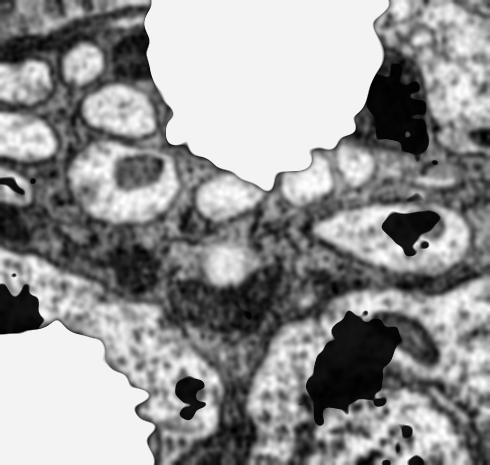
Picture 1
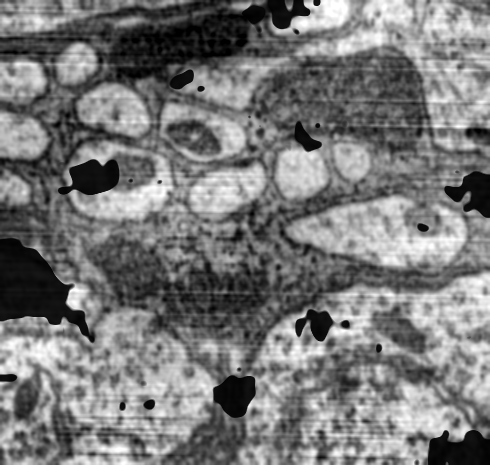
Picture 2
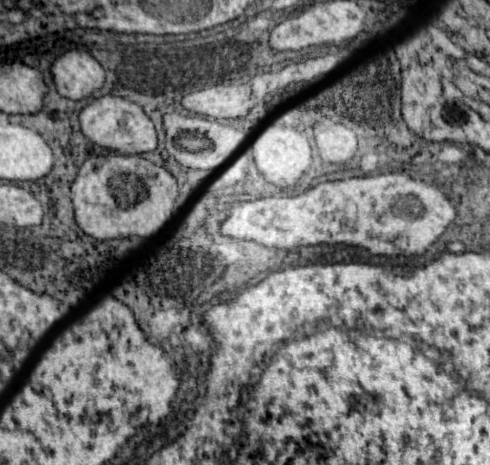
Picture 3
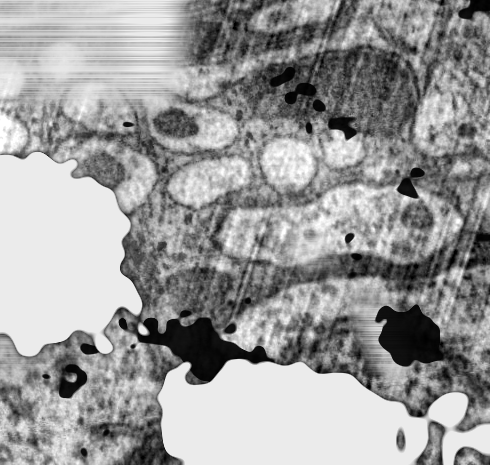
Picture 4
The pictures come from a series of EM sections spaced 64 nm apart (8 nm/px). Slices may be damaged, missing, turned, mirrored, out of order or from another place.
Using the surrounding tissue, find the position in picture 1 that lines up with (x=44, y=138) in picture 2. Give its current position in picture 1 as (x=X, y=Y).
(x=44, y=138)

